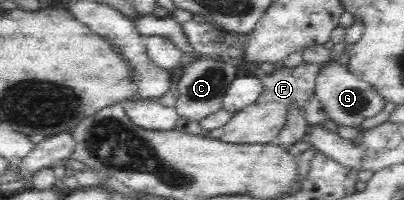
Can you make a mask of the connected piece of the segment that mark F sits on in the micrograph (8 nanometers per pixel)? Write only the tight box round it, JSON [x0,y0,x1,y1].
[208,42,347,144]

